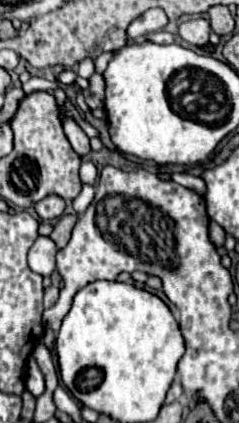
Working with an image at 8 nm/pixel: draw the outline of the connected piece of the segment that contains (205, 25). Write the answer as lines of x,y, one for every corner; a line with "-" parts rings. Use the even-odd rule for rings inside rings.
206,19
184,21
178,31
178,35
194,47
204,47
208,43
208,33
210,33
210,23

